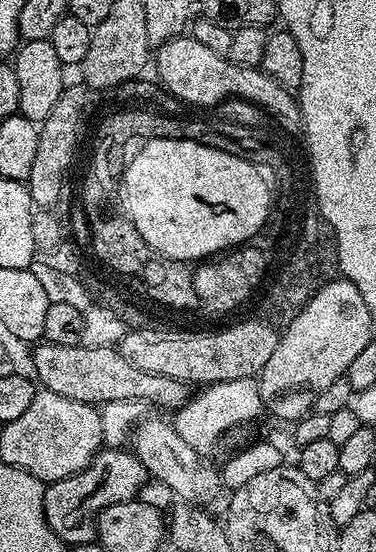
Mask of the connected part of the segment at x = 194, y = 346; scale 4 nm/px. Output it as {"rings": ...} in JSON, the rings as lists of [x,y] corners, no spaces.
{"rings":[[[266,320],[262,326],[236,326],[236,330],[224,330],[224,334],[176,334],[172,328],[129,330],[118,343],[118,349],[134,368],[142,368],[142,372],[170,376],[185,384],[197,382],[197,387],[203,388],[214,382],[259,375],[280,343],[280,334],[273,326]]]}

